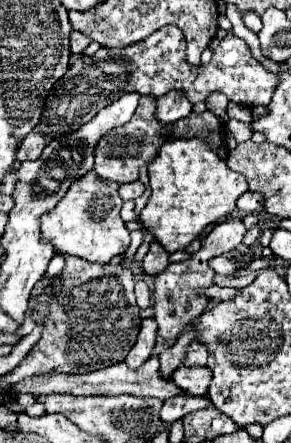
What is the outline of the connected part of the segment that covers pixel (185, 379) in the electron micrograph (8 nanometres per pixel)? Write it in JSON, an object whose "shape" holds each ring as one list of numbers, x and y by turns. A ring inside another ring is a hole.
{"shape":[[179,365,171,373,171,381,175,385,179,385,181,389,185,389,189,395,205,395,207,387,209,387,209,381,211,381,211,373,205,367]]}

